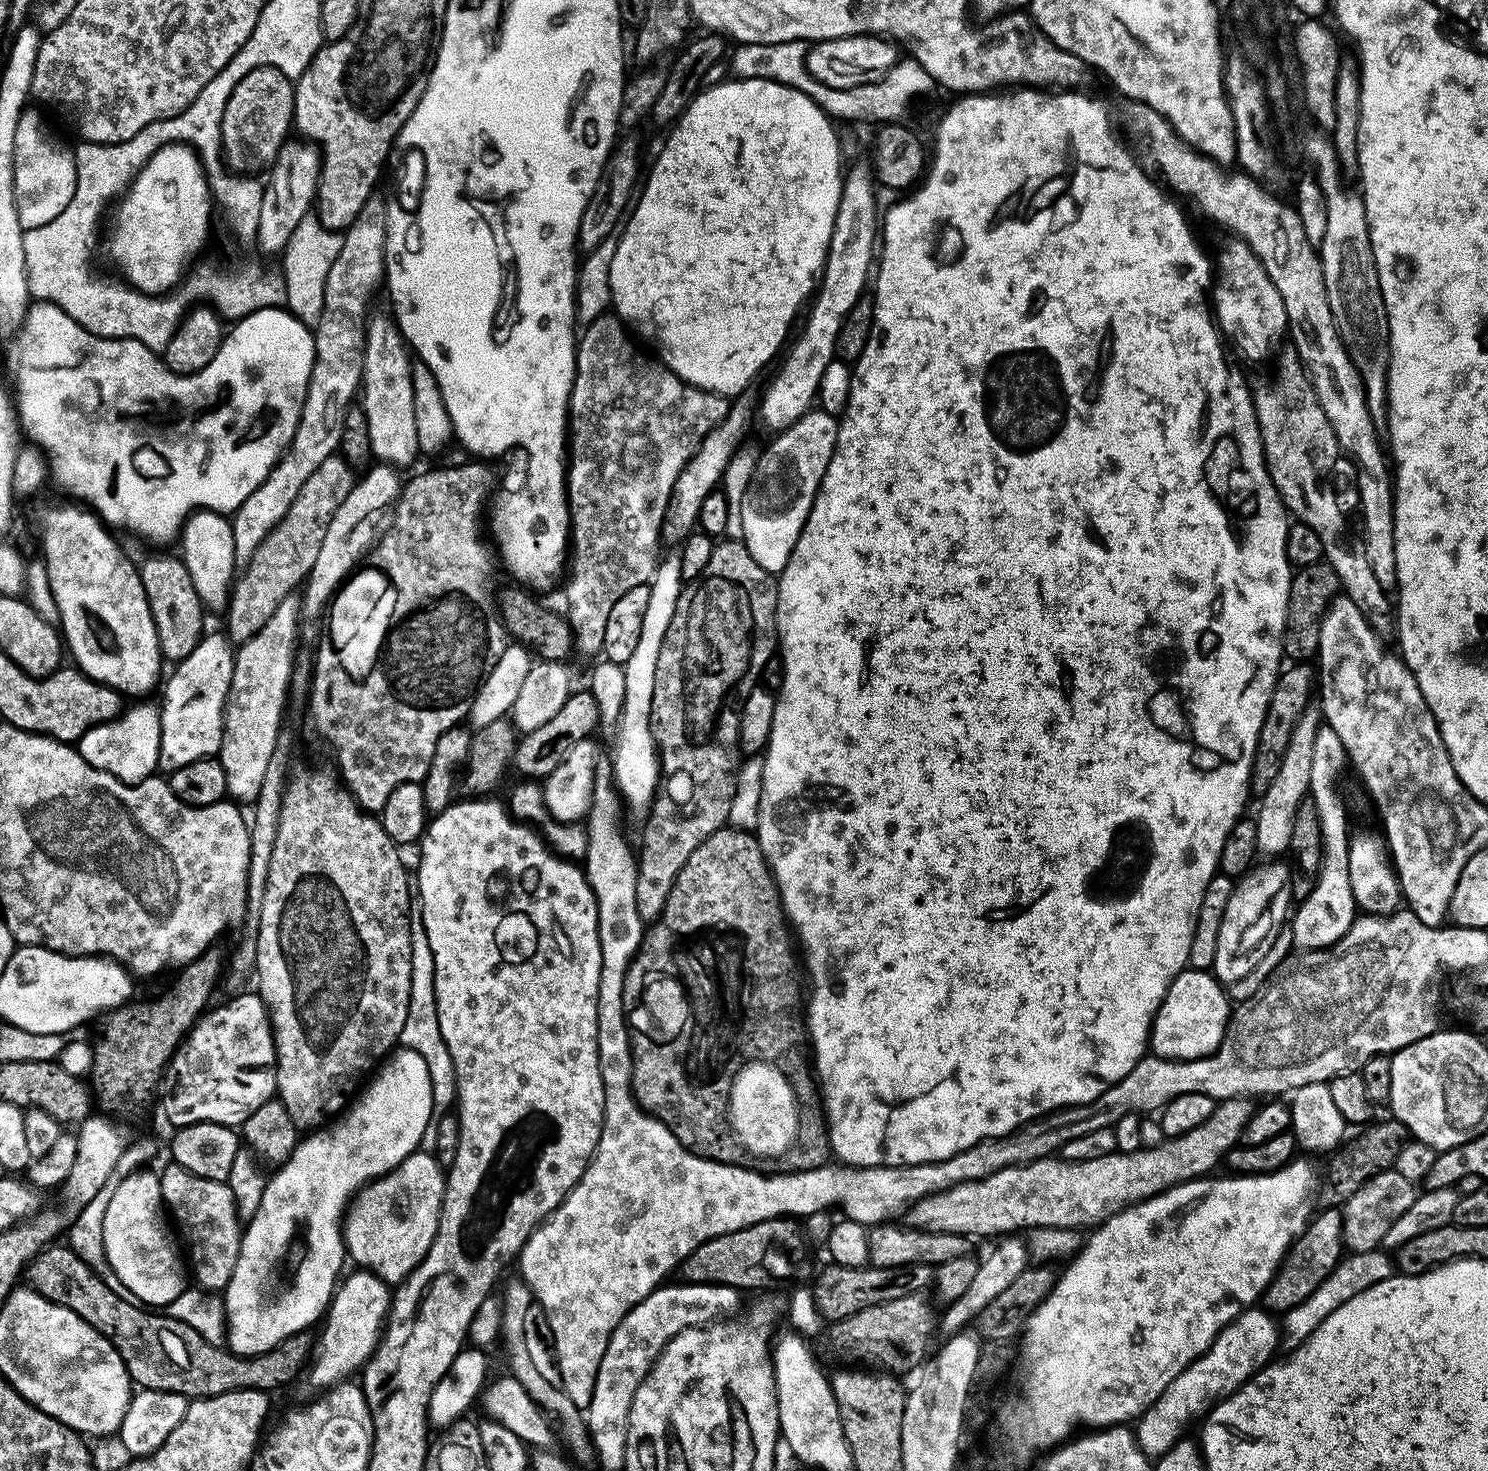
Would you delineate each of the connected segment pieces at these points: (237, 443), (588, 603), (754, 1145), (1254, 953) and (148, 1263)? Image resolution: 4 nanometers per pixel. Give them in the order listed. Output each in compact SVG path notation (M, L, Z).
M36 302L27 309L24 316L24 323L16 329L14 335L11 337L12 349L8 352L8 368L12 371L12 384L16 387L14 390L14 403L16 407L16 414L19 417L19 425L22 429L23 435L28 436L33 445L39 448L41 452L46 454L46 459L50 465L50 476L56 484L64 492L69 492L71 499L76 502L83 502L91 511L95 512L100 517L101 521L109 529L117 530L116 528L125 528L128 532L133 532L136 536L141 536L144 540L149 540L152 544L168 544L179 537L183 527L184 521L197 510L207 510L209 512L219 512L221 514L231 514L238 511L242 506L242 502L246 502L246 498L250 498L250 494L254 490L258 490L262 486L262 482L268 477L268 472L275 466L277 460L284 455L288 443L294 438L296 428L300 425L300 411L304 405L304 395L308 389L308 383L310 382L310 374L312 373L312 367L316 361L316 338L311 327L303 324L296 316L283 307L279 308L263 308L258 310L254 314L250 314L246 318L235 321L231 325L232 333L229 336L225 335L220 341L219 348L216 349L214 358L211 362L205 366L201 372L191 372L188 376L178 376L175 372L171 372L170 369L164 365L163 359L157 353L151 352L146 346L142 346L142 342L137 340L111 340L105 336L95 336L92 332L86 331L78 322L74 322L74 318L70 318L70 314L66 314L56 304Z
M605 314L594 318L594 322L590 322L583 329L582 335L579 337L576 345L576 376L572 380L572 395L568 398L568 410L570 413L570 463L566 468L566 487L568 490L568 519L570 521L570 571L567 573L568 576L568 611L566 611L567 620L575 633L575 649L581 652L584 656L592 656L601 651L604 647L604 639L606 638L606 622L610 618L610 609L614 606L614 602L618 602L618 598L622 598L622 594L626 594L626 590L634 590L634 586L642 586L648 584L652 577L656 574L656 566L662 559L662 529L664 526L664 516L668 513L668 504L672 501L672 491L674 486L678 482L678 478L682 474L682 470L688 465L688 459L696 453L696 449L700 447L700 443L706 438L706 434L712 428L715 428L721 420L724 419L728 414L729 401L723 396L714 396L711 392L704 392L701 388L694 388L684 383L684 381L677 378L675 374L671 372L666 365L659 359L653 358L651 360L648 356L643 356L642 353L636 349L637 341L630 335L629 329L626 327L623 320L615 314Z
M753 1060L745 1063L735 1073L726 1097L726 1120L727 1123L728 1120L732 1123L732 1128L746 1151L753 1152L756 1156L780 1158L798 1140L801 1131L800 1112L796 1109L796 1104L798 1105L798 1098L788 1079L773 1064Z
M1272 860L1264 862L1268 864L1257 863L1251 870L1244 872L1233 887L1232 896L1222 914L1221 925L1218 926L1217 952L1211 967L1221 985L1230 986L1246 978L1246 974L1250 974L1250 970L1254 970L1254 966L1266 958L1266 950L1270 950L1274 938L1287 921L1293 901L1292 870L1280 862Z
M135 1170L122 1180L106 1209L105 1220L102 1222L103 1259L120 1279L121 1286L133 1292L142 1303L172 1304L184 1292L184 1260L176 1249L176 1240L164 1217L166 1203L160 1189L160 1176L156 1172L142 1171Z

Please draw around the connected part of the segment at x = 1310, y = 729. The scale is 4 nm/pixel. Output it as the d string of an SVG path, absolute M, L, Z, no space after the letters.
M1317 705L1308 706L1299 718L1298 724L1290 738L1290 744L1283 756L1282 766L1274 782L1259 797L1260 809L1254 813L1256 821L1256 846L1265 857L1276 858L1280 853L1287 853L1291 847L1294 830L1294 819L1298 806L1307 797L1310 786L1310 771L1313 766L1314 738L1317 730L1322 726L1322 713Z

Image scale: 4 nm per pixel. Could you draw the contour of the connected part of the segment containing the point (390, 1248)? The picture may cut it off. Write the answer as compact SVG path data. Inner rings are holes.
M431 1151L412 1152L385 1176L364 1185L356 1193L342 1220L344 1246L349 1257L357 1260L361 1269L374 1272L385 1284L396 1286L423 1262L425 1254L434 1242L434 1234L440 1221L440 1207L444 1204L445 1169L440 1167Z

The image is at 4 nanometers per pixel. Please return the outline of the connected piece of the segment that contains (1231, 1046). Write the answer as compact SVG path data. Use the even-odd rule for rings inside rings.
M608 816L605 818L604 832L600 828L594 828L594 826L588 828L588 852L584 855L582 867L585 876L588 878L588 885L592 888L592 893L596 899L596 905L598 906L598 938L602 946L602 974L598 982L598 1030L601 1032L598 1038L598 1050L600 1051L600 1071L604 1074L604 1129L600 1132L599 1152L588 1161L588 1169L584 1171L582 1178L566 1194L564 1201L562 1201L562 1203L560 1203L530 1234L528 1243L525 1244L524 1249L520 1251L518 1257L521 1272L519 1272L519 1275L522 1277L524 1283L527 1284L529 1290L531 1290L535 1303L537 1305L544 1304L544 1316L548 1319L549 1330L552 1331L552 1344L556 1347L557 1358L560 1359L561 1381L559 1380L559 1383L562 1385L563 1392L568 1396L570 1402L579 1410L586 1410L590 1406L590 1394L594 1394L594 1378L598 1374L598 1366L602 1362L602 1354L606 1354L606 1346L610 1342L614 1329L616 1329L619 1324L625 1323L626 1317L624 1317L624 1315L626 1315L631 1308L635 1309L639 1306L656 1288L661 1287L661 1285L665 1283L666 1278L668 1278L664 1276L670 1275L671 1272L673 1275L673 1273L677 1271L680 1261L689 1256L698 1246L702 1246L702 1242L706 1242L710 1238L718 1238L727 1232L742 1230L746 1226L757 1224L763 1220L773 1220L776 1216L801 1218L800 1216L812 1216L815 1212L822 1211L823 1208L836 1207L840 1207L841 1210L844 1211L841 1213L849 1220L853 1220L865 1226L875 1226L885 1223L889 1218L895 1217L892 1216L895 1212L900 1210L902 1212L911 1204L918 1202L922 1198L933 1196L936 1192L944 1192L948 1188L953 1188L956 1184L965 1184L971 1180L981 1180L1003 1168L1013 1168L1015 1164L1028 1164L1031 1160L1043 1160L1051 1157L1053 1154L1063 1150L1066 1146L1066 1142L1070 1142L1073 1138L1082 1138L1082 1134L1091 1134L1093 1130L1111 1128L1119 1122L1120 1118L1124 1115L1130 1115L1132 1112L1137 1112L1139 1114L1155 1113L1157 1110L1163 1109L1164 1105L1169 1104L1170 1101L1174 1098L1178 1098L1182 1094L1194 1094L1195 1092L1198 1094L1206 1094L1217 1102L1221 1100L1234 1100L1237 1098L1257 1098L1256 1096L1264 1096L1260 1098L1272 1098L1277 1094L1284 1094L1280 1092L1288 1094L1307 1084L1323 1084L1334 1079L1335 1076L1344 1076L1348 1072L1360 1072L1361 1069L1363 1069L1364 1063L1370 1058L1397 1052L1399 1048L1410 1046L1414 1042L1418 1042L1427 1036L1432 1036L1438 1031L1438 1024L1436 1024L1436 1008L1428 1001L1430 986L1416 986L1416 994L1408 994L1404 1000L1396 1000L1398 996L1402 996L1402 992L1396 992L1396 988L1392 988L1392 998L1390 998L1388 1002L1384 1002L1382 1008L1378 1008L1378 1012L1372 1014L1372 1016L1366 1020L1362 1032L1358 1032L1356 1038L1352 1038L1352 1042L1350 1042L1348 1046L1342 1046L1342 1048L1338 1048L1338 1050L1332 1050L1330 1054L1326 1054L1326 1056L1322 1056L1320 1060L1312 1062L1312 1066L1310 1066L1308 1070L1274 1070L1274 1064L1268 1064L1268 1060L1264 1058L1264 1054L1268 1052L1268 1038L1276 1036L1276 1032L1274 1032L1274 1030L1276 1030L1276 1004L1292 1004L1292 988L1300 988L1300 990L1304 990L1304 992L1314 990L1314 994L1320 992L1320 976L1312 976L1310 982L1302 982L1302 984L1300 984L1300 972L1314 972L1314 964L1287 964L1284 960L1276 967L1276 971L1268 977L1268 981L1265 982L1251 998L1248 1000L1241 1000L1235 1005L1234 1011L1231 1013L1228 1021L1228 1029L1224 1032L1224 1041L1220 1043L1220 1047L1217 1048L1211 1056L1203 1056L1197 1060L1165 1060L1163 1056L1155 1054L1145 1055L1144 1059L1137 1062L1134 1066L1134 1070L1130 1070L1130 1074L1126 1074L1126 1078L1122 1078L1114 1086L1107 1088L1097 1100L1092 1100L1089 1104L1072 1104L1069 1108L1060 1108L1056 1112L1048 1113L1046 1118L1037 1118L1028 1121L1027 1124L1021 1124L1015 1132L1007 1136L995 1136L993 1140L983 1140L974 1146L970 1146L966 1150L962 1150L958 1154L954 1154L950 1158L939 1160L938 1162L930 1162L929 1164L903 1164L902 1166L886 1166L883 1164L877 1168L854 1168L843 1162L825 1162L820 1167L814 1169L779 1174L780 1176L763 1176L762 1173L751 1172L748 1168L735 1168L732 1164L719 1164L716 1158L696 1155L695 1152L685 1148L680 1143L675 1133L665 1127L663 1121L649 1115L636 1103L636 1097L632 1095L632 1045L628 1038L628 1017L624 1007L624 983L626 982L628 968L632 965L633 960L635 960L636 951L640 949L640 944L644 940L646 924L645 921L640 919L638 906L636 905L637 865L634 852L628 849L619 830L616 829L616 820L614 817Z

